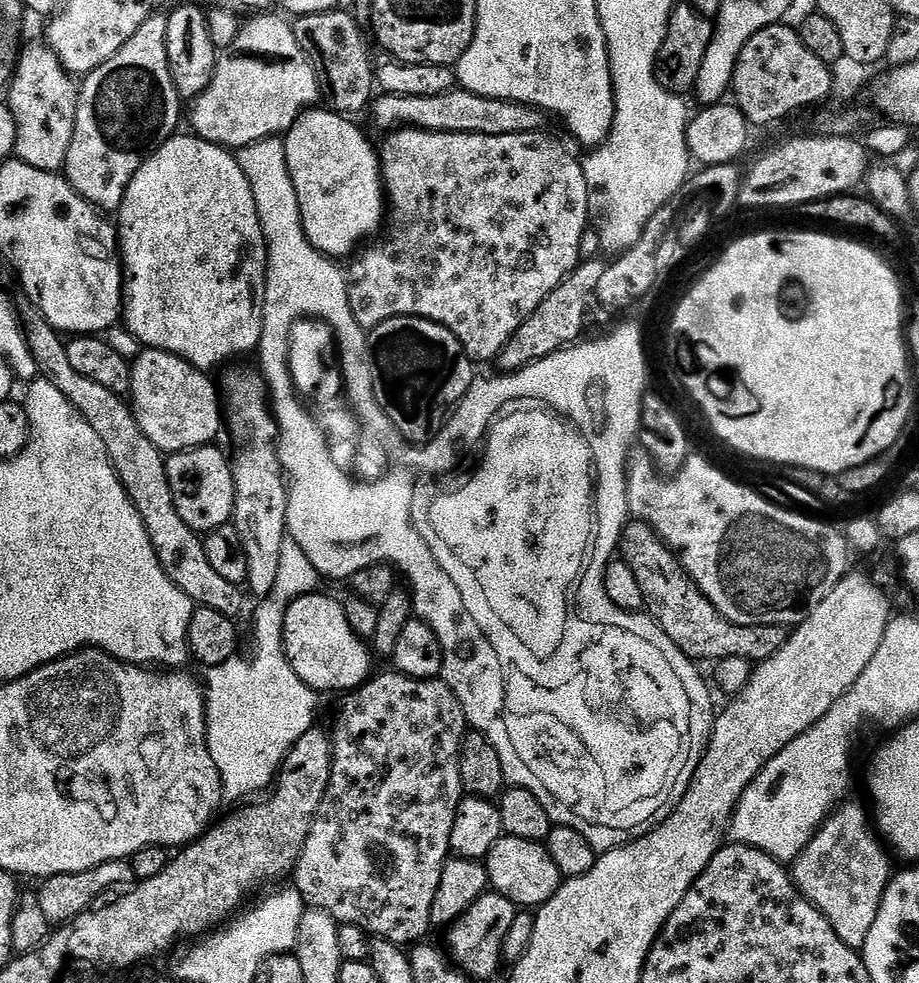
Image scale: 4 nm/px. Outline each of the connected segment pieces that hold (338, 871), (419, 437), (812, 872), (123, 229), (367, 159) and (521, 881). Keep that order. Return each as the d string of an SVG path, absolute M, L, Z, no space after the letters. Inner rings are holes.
M395 670L385 676L373 675L367 683L360 685L351 694L343 697L344 705L330 727L332 738L332 773L326 794L312 819L300 856L294 869L294 887L300 891L308 908L329 912L340 924L353 924L373 937L389 940L401 946L412 946L423 941L428 928L433 927L432 907L434 894L438 894L438 882L442 878L444 863L450 859L450 830L454 830L454 818L465 795L460 777L460 744L464 740L466 721L464 711L450 686L443 679L416 680Z
M421 316L390 318L370 329L366 339L368 369L378 406L392 425L400 431L404 440L417 446L427 443L443 425L446 410L455 408L477 379L478 373L472 369L474 367L472 357L466 354L462 342L458 342L458 338L454 338L454 334L446 330L446 326L435 324L432 320L423 320Z
M841 803L824 821L823 826L817 830L800 856L791 861L790 875L796 884L796 889L827 918L830 926L834 926L838 938L842 938L846 946L860 950L863 949L870 934L870 926L874 926L874 918L878 918L878 910L882 906L888 882L894 875L894 867L892 868L891 862L888 861L889 849L882 843L873 821L872 824L868 821L862 805L852 803Z
M195 134L173 135L161 148L155 149L143 166L134 174L126 194L114 216L116 239L122 265L122 324L144 348L157 348L174 354L201 370L213 370L219 364L235 356L255 353L260 346L264 325L264 283L268 277L268 247L264 241L262 222L258 218L258 206L254 206L254 194L246 174L242 174L237 157L229 149L201 140Z
M313 106L301 112L294 126L288 128L283 137L286 166L294 194L298 194L298 210L306 238L323 256L351 257L367 241L364 240L367 236L375 237L381 231L386 220L386 193L380 175L380 158L374 144L372 148L363 130L352 121L355 119L321 108Z
M507 834L501 836L488 851L486 867L491 891L505 896L511 904L524 910L539 909L558 891L562 883L558 866L554 866L554 858L550 858L547 847L526 838L514 838Z

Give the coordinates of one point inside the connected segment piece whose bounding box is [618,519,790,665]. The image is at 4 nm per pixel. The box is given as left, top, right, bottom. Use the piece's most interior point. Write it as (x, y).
(681, 610)

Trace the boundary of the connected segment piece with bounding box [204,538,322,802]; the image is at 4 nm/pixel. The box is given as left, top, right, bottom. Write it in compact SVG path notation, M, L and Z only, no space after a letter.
M290 538L284 539L282 542L282 554L278 561L278 578L274 581L274 588L270 595L263 597L262 604L264 604L264 613L256 620L256 629L252 632L252 644L256 649L253 650L249 656L237 654L231 656L227 662L217 668L207 669L208 684L206 680L206 687L204 688L204 709L206 710L206 722L208 723L208 749L210 750L210 758L214 758L214 766L220 771L220 786L222 789L222 796L225 801L240 800L236 802L244 802L252 796L255 792L260 792L271 789L274 781L279 773L280 768L284 764L284 759L288 757L288 751L298 742L298 738L302 738L302 734L306 734L317 723L316 720L316 700L318 700L317 693L312 691L310 686L306 686L306 682L302 682L302 678L298 678L298 674L294 674L294 666L290 666L290 658L284 649L284 619L286 618L286 610L288 605L293 600L298 599L299 596L310 596L317 591L316 588L322 583L322 577L318 570L314 570L314 562L310 562L310 558L306 558L306 553L303 552L302 546L298 546L298 542L294 542Z

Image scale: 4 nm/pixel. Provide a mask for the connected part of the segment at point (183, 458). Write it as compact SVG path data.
M205 446L173 452L167 457L167 462L170 494L174 494L174 506L178 506L178 514L182 514L182 522L186 522L186 526L207 534L231 521L236 487L227 455L223 456L216 446Z

